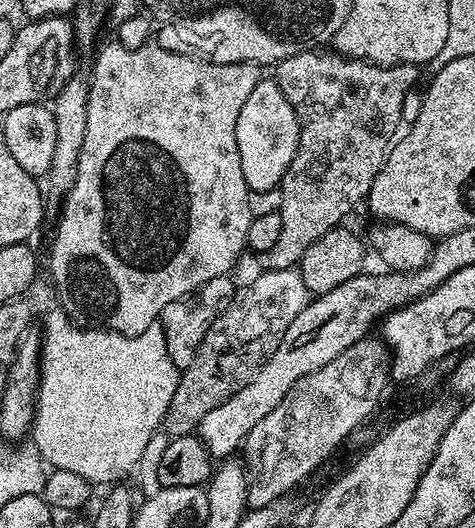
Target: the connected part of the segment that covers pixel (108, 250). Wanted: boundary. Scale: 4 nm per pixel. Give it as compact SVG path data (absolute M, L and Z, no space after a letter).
M117 41L104 43L97 48L99 51L94 59L94 72L88 75L88 129L84 132L84 149L80 149L76 185L72 185L66 195L56 219L58 228L55 229L54 240L50 243L50 279L54 282L55 293L58 294L57 302L75 324L115 331L121 335L139 335L144 333L144 329L159 322L164 305L172 305L172 301L193 295L199 287L212 281L212 277L230 275L242 251L247 250L248 225L252 218L248 205L248 193L251 190L244 181L244 169L240 169L240 149L236 145L236 117L240 117L244 101L248 101L252 89L256 89L256 85L264 77L264 71L257 63L205 63L202 59L177 55L166 47L147 45L128 49Z

